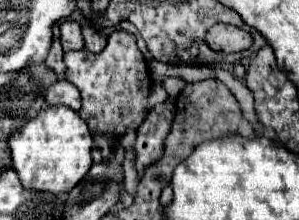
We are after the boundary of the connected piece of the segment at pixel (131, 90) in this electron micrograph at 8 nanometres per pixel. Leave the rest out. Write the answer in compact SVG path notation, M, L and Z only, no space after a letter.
M112 32L108 46L100 54L76 50L64 54L66 64L66 80L80 90L82 108L80 118L86 120L92 136L102 136L112 144L118 142L126 130L138 130L146 116L148 94L152 88L152 78L146 66L142 52L136 46L134 34L128 32Z

